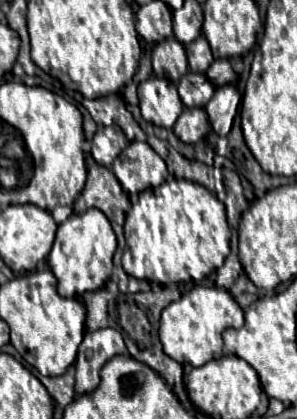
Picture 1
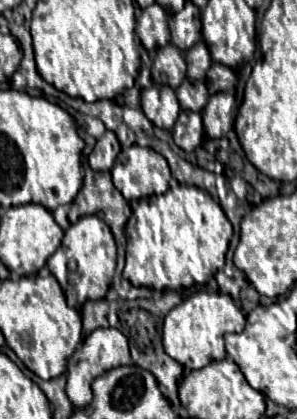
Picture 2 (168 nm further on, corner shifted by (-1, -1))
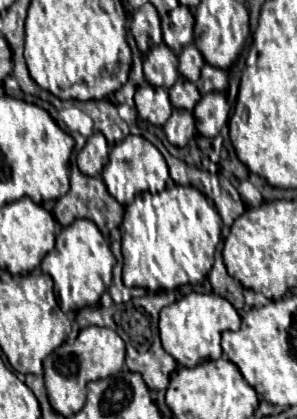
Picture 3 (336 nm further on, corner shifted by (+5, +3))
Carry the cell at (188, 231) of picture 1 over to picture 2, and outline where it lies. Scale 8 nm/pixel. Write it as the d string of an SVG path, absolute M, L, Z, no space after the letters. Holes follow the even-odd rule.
M179 184L163 195L134 200L125 234L127 246L123 277L134 286L178 290L190 288L194 280L204 284L208 276L224 268L232 224L220 204L214 202L206 190Z

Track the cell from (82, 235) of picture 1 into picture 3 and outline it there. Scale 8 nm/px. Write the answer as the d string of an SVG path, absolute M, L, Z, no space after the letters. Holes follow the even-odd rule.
M80 218L74 220L70 226L62 228L62 232L56 236L56 252L60 254L60 270L50 272L50 276L54 276L54 288L60 308L64 308L64 312L70 314L84 306L98 304L100 296L108 290L112 282L112 266L116 258L110 252L110 246L96 228L96 224Z

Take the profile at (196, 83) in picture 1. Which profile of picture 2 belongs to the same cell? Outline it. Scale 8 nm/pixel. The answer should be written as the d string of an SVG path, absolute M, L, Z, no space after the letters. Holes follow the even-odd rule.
M184 78L182 84L176 90L176 96L180 100L182 110L194 110L194 112L202 112L202 108L208 102L208 88L202 80L190 80Z

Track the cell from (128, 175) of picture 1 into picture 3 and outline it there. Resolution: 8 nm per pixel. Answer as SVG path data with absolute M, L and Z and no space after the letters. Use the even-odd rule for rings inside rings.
M128 134L120 144L112 148L110 162L101 175L108 192L124 206L130 204L138 192L147 191L152 194L161 192L170 178L167 163L156 146L152 146L146 138L132 134Z

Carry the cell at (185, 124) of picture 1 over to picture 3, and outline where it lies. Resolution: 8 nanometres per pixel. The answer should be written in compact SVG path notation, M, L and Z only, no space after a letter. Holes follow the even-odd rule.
M174 110L172 116L168 118L168 122L164 124L164 132L170 144L182 148L188 144L190 138L194 138L196 128L194 128L194 116L192 112L184 112L184 110Z

